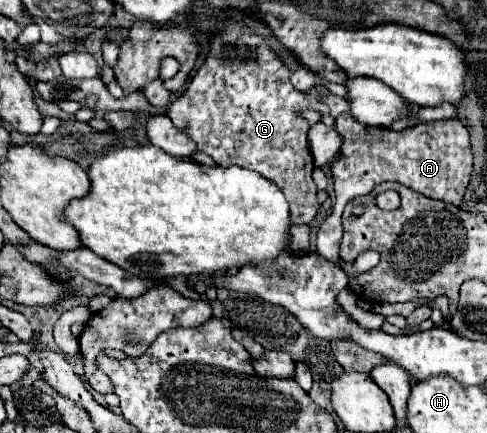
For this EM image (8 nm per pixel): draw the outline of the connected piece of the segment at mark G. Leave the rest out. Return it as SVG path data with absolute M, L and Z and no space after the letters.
M227 22L225 30L213 36L205 64L189 82L187 92L169 106L167 116L179 130L191 136L199 152L209 154L219 166L241 166L275 182L289 202L291 224L309 224L319 210L317 188L311 178L315 164L307 144L309 124L295 114L295 108L307 108L309 104L305 94L293 88L289 76L291 70L265 46L261 36L247 34L237 22Z

